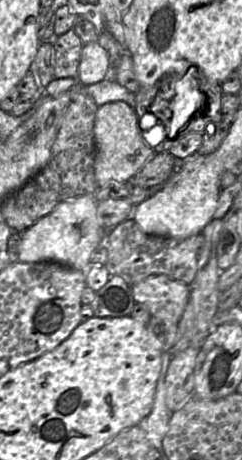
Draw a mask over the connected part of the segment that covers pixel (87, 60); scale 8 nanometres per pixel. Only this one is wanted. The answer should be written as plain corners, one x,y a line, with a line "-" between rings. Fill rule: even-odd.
98,42
83,46
78,67
78,82
84,86
105,79
109,67
109,54

